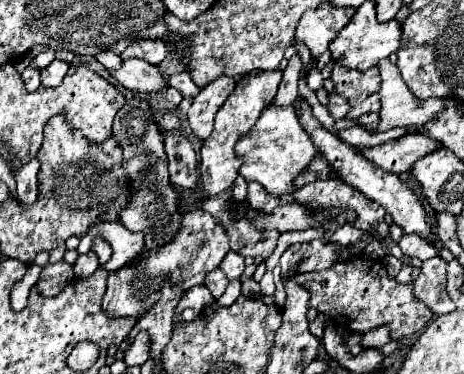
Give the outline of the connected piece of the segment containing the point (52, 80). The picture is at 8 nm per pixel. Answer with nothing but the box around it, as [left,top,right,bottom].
[41,59,69,87]

